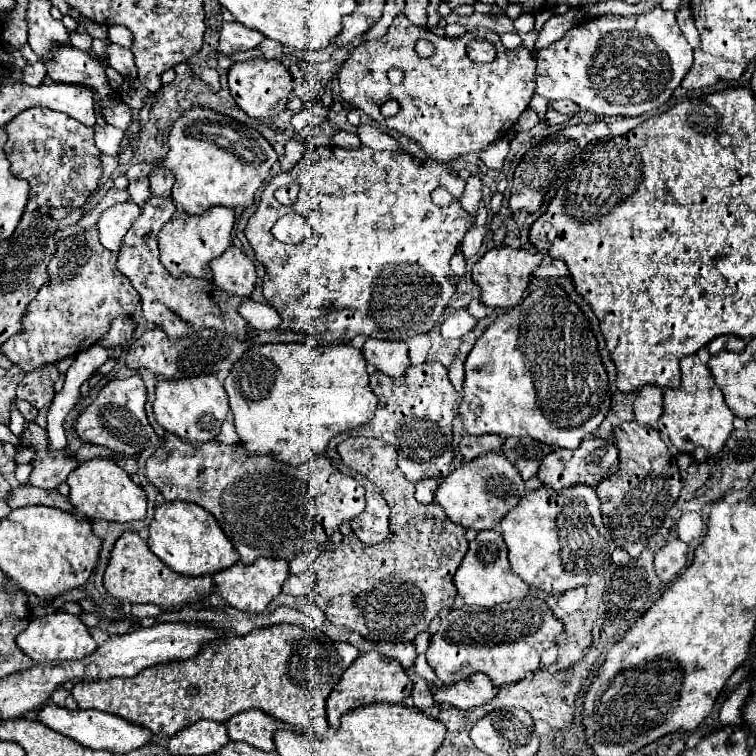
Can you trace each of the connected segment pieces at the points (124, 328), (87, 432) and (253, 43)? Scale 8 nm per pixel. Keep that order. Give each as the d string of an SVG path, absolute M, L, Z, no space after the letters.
M122 317L122 319L116 319L108 331L108 335L104 339L100 339L100 345L106 345L106 347L114 347L114 345L124 345L130 337L132 337L132 331L134 331L134 323L130 321L130 317Z
M132 375L128 379L112 379L100 389L98 397L78 415L74 431L84 443L108 447L112 453L138 455L144 449L160 443L158 435L154 433L154 429L146 419L144 403L146 403L146 387L140 375Z
M224 23L220 31L220 53L232 55L236 51L248 51L260 45L264 35L244 27L242 23Z

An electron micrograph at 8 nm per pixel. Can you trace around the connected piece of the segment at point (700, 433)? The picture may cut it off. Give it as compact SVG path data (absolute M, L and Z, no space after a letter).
M688 355L680 361L681 383L678 389L664 391L664 413L658 421L658 431L680 451L692 455L694 461L702 463L708 457L722 451L730 433L734 415L724 403L722 391L714 385L707 365L696 355Z

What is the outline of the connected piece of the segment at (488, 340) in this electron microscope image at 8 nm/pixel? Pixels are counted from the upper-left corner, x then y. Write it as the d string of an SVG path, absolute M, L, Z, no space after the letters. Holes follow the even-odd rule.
M548 285L544 289L532 291L528 297L524 297L520 305L502 313L484 331L478 343L474 343L472 351L466 357L464 367L466 367L466 381L464 381L464 397L460 403L460 417L464 429L470 435L492 433L500 437L530 437L550 447L576 449L582 439L598 431L604 419L602 415L606 415L610 409L608 375L598 355L596 337L590 331L588 319L582 315L580 307L558 285L554 287ZM566 361L570 361L568 381L564 371Z

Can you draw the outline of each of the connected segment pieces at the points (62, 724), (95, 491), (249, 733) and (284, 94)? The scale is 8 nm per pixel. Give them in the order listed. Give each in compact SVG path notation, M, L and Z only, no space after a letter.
M44 705L38 713L38 721L44 723L46 727L54 729L56 733L62 733L74 741L78 741L80 745L84 747L90 747L90 749L106 749L106 751L112 751L112 753L130 753L132 749L138 749L142 745L146 745L152 735L150 731L146 731L144 727L138 727L134 723L128 723L128 721L120 721L118 717L110 715L110 713L104 713L104 711L82 711L82 709L76 709L76 711L70 711L66 707L58 707L58 705Z
M92 459L76 467L72 475L68 475L70 495L68 501L74 509L82 511L88 519L104 519L114 523L130 523L142 521L146 517L146 493L140 485L136 485L124 469L120 469L110 459Z
M242 711L226 721L228 735L232 741L244 741L262 751L274 751L274 733L280 729L300 731L298 727L288 727L278 719L270 719L262 711Z
M248 59L234 63L228 71L228 87L236 105L254 119L268 119L286 109L288 95L292 91L292 77L280 61L270 59Z

